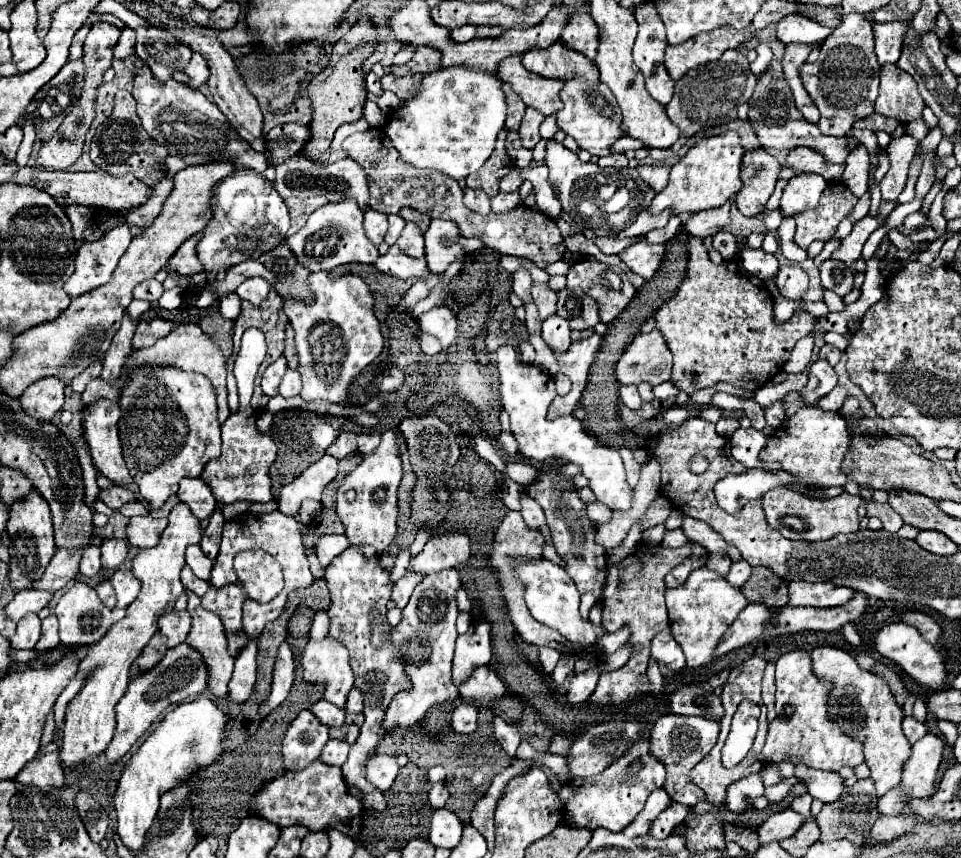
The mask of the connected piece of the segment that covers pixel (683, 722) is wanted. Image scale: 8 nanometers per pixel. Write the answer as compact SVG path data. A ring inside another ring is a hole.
M666 713L656 721L656 725L652 727L652 755L660 757L660 761L666 765L668 775L664 789L674 801L694 807L698 801L704 799L704 793L700 793L700 789L690 781L690 771L714 747L716 739L718 739L718 723L708 717L686 717Z

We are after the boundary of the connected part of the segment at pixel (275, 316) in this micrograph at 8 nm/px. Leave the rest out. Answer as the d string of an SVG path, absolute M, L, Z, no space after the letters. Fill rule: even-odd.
M274 287L270 289L264 307L262 305L254 307L248 301L242 301L242 313L234 321L234 351L238 351L244 329L258 327L266 335L266 345L268 345L268 353L260 365L260 375L262 375L266 367L274 363L284 351L284 325L286 317L280 309L280 295Z

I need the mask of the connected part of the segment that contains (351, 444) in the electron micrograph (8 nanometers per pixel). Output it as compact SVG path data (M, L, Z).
M342 431L336 439L336 443L332 443L328 447L328 453L334 455L336 459L344 459L346 455L350 455L354 451L356 451L356 435L348 433L348 431Z

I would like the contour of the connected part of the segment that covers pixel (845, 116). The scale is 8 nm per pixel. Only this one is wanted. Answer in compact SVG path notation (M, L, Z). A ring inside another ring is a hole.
M858 13L844 15L840 25L824 39L818 61L800 67L802 83L820 109L820 121L816 125L824 135L844 137L856 119L874 113L874 99L878 97L878 69L880 63L874 55L872 21Z

